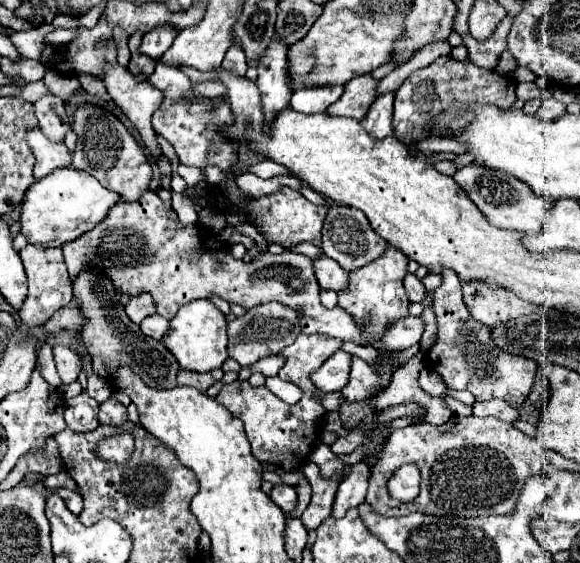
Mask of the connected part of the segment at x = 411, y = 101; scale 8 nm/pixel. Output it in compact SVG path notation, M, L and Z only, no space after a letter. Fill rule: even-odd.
M439 57L435 63L417 69L411 73L403 85L395 91L395 117L393 117L393 129L397 131L397 139L407 143L413 151L413 141L431 135L431 121L446 111L456 101L479 101L479 103L491 103L507 109L515 103L515 81L509 77L499 75L497 71L487 71L483 67L477 67L473 63L455 61L451 57Z

